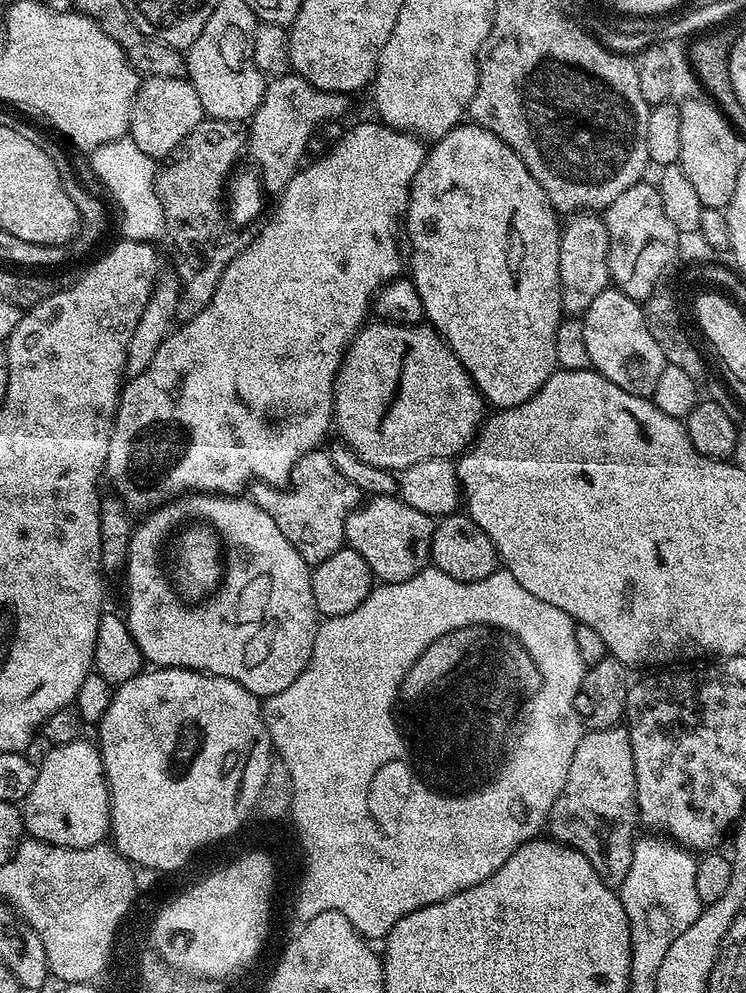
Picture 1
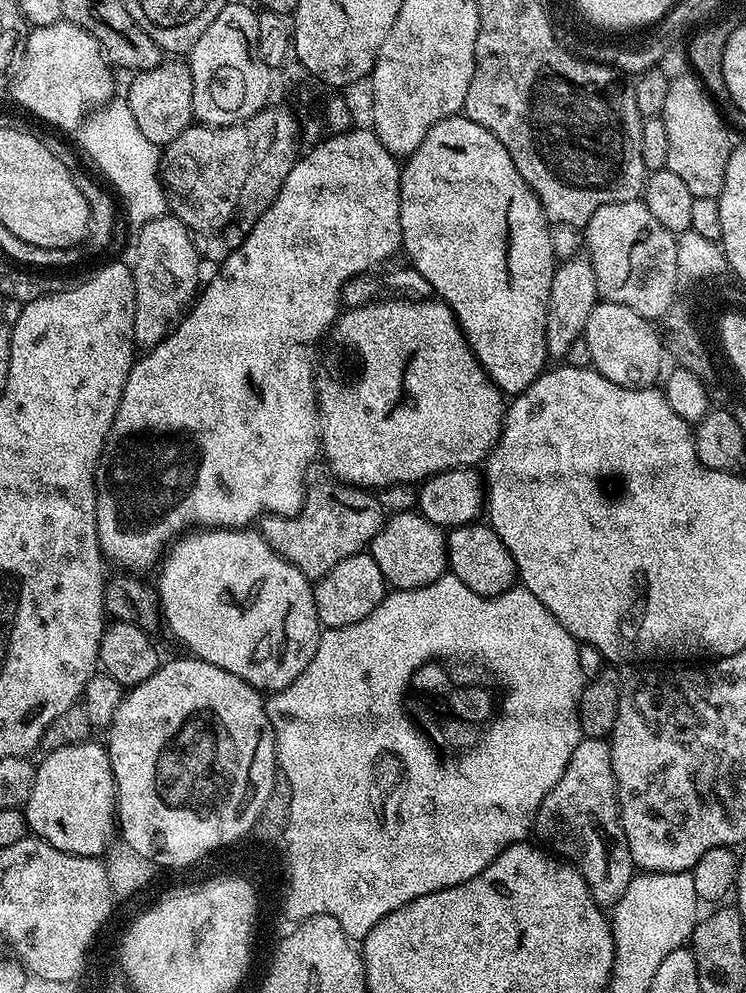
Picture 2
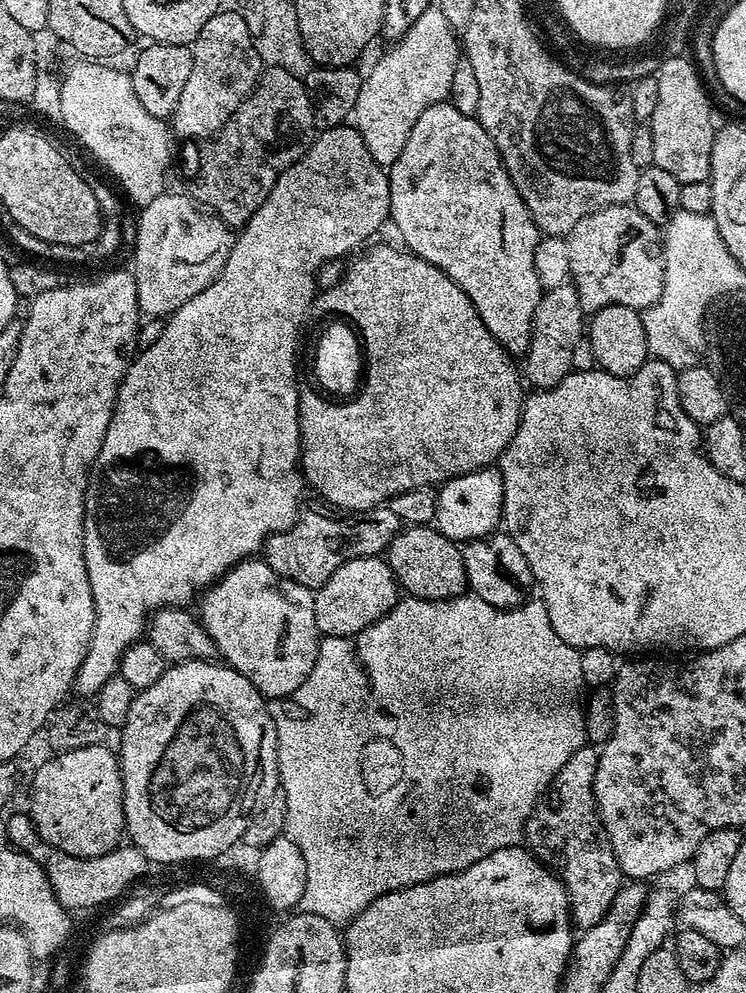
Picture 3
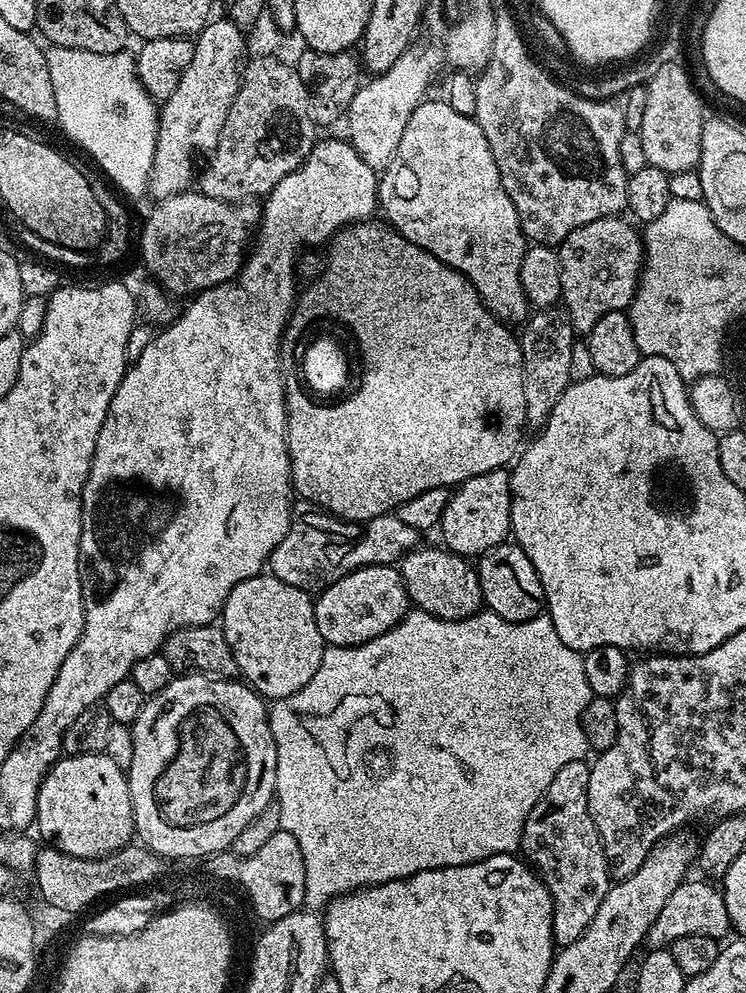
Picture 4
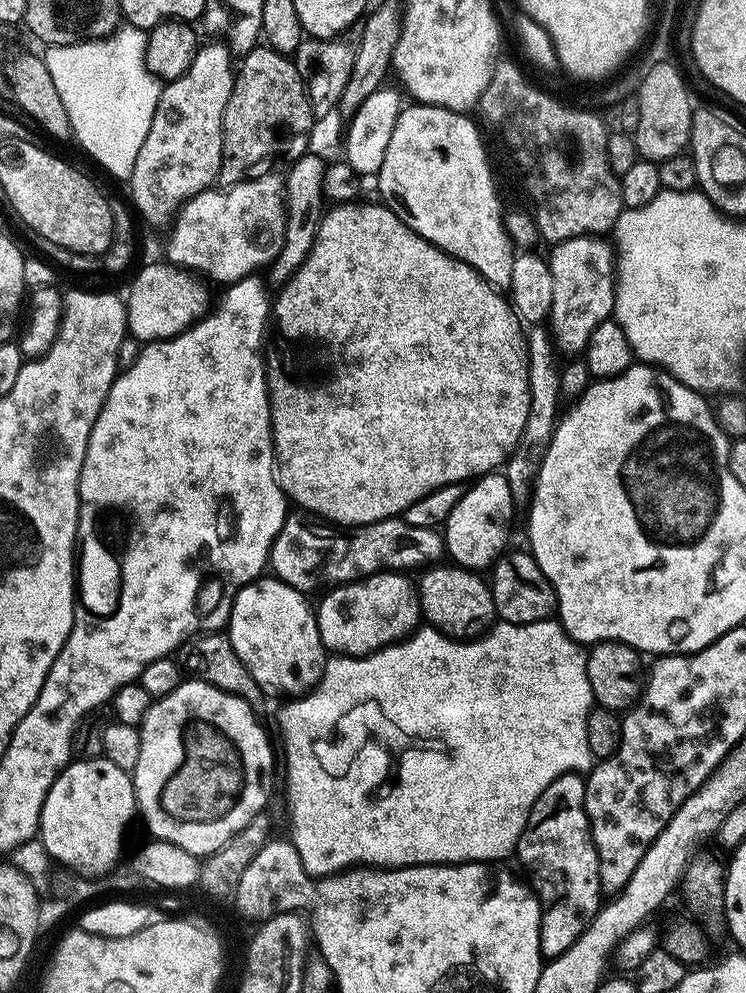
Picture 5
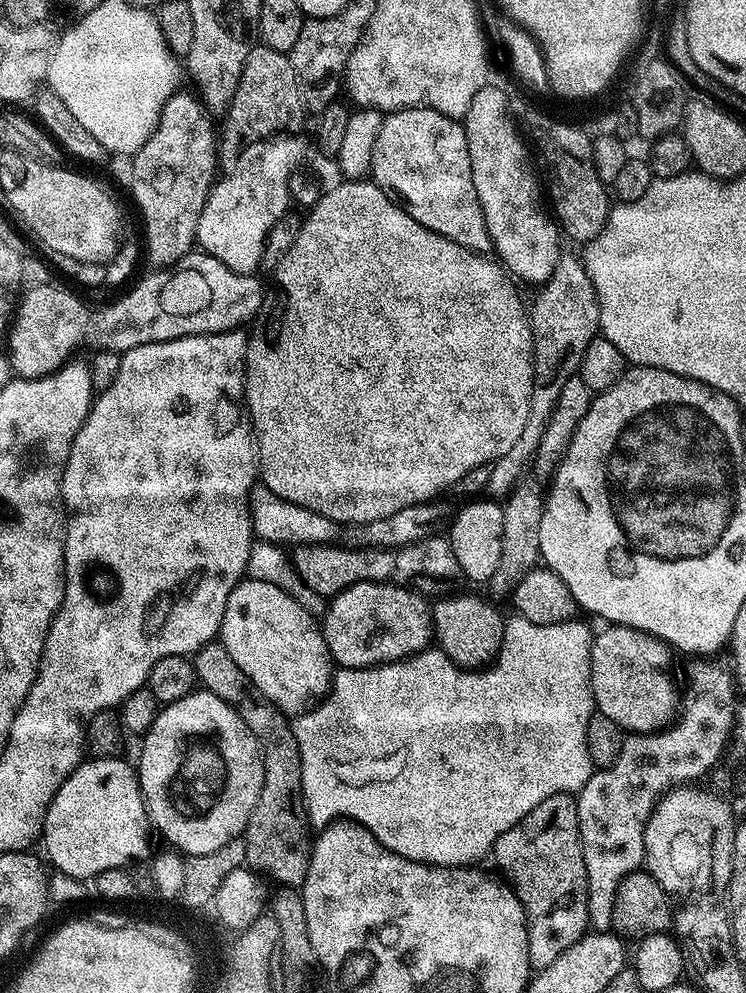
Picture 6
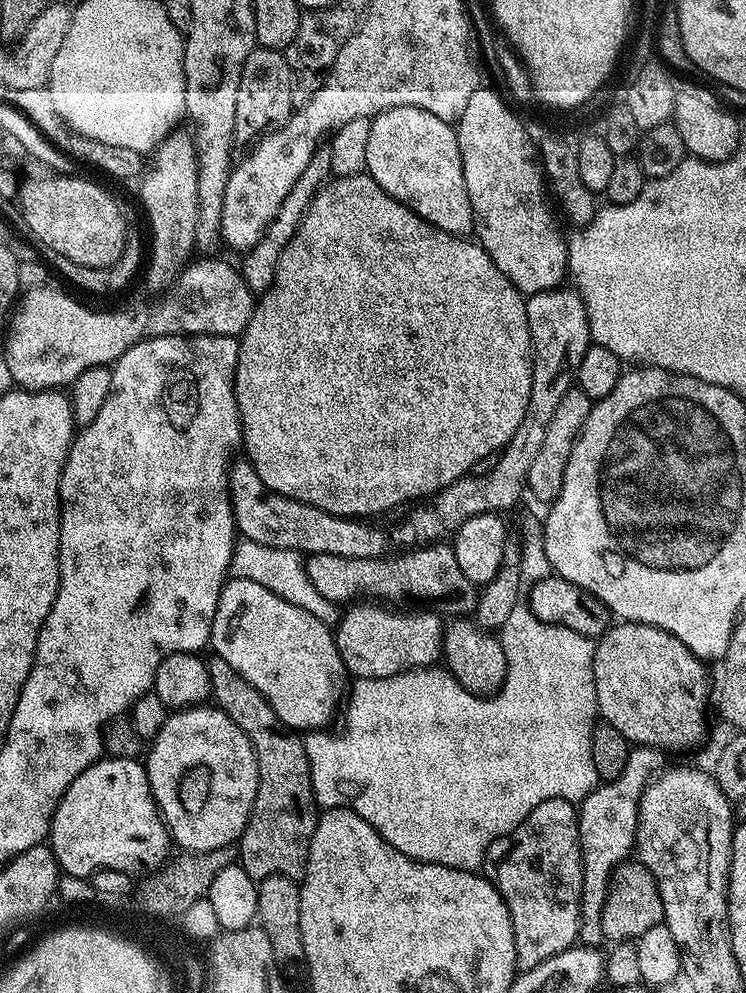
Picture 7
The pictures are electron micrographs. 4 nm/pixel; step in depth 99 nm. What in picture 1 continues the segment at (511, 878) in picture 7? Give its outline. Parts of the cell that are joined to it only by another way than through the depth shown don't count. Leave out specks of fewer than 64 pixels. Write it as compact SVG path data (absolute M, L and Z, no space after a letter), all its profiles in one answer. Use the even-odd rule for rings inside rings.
M617 726L607 728L606 730L588 730L585 731L583 738L578 742L578 750L574 750L574 759L570 762L570 774L566 774L566 786L562 790L562 794L558 794L558 798L554 802L554 806L548 815L548 823L546 825L551 839L557 844L565 844L567 848L578 850L586 858L586 862L590 862L590 866L594 866L594 870L598 870L598 878L602 878L602 882L606 882L606 886L613 890L619 889L622 882L626 882L626 874L630 874L630 862L632 861L632 845L638 839L638 813L636 810L636 775L634 774L634 754L630 746L630 738L628 737L627 727Z

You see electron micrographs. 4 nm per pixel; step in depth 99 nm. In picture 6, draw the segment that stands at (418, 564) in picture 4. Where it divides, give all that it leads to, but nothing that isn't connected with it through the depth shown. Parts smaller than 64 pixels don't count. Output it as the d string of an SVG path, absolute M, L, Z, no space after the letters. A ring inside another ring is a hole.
M459 592L441 595L437 599L440 601L431 605L434 640L440 651L445 652L454 663L459 664L461 668L476 670L481 666L491 665L500 652L500 647L504 641L506 620L505 617L500 617L499 610L490 601L483 600L480 596L471 596L468 592Z

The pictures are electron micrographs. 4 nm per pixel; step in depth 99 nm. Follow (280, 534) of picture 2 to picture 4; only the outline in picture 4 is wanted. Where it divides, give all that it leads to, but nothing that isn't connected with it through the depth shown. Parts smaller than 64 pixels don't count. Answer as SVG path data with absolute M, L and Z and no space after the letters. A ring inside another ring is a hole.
M316 514L313 520L297 519L288 528L288 533L274 546L266 565L271 575L277 576L290 586L309 594L325 592L338 578L346 578L359 568L379 564L399 565L402 557L421 543L422 533L414 526L406 526L395 514L376 516L363 525L357 536L348 536L349 525L328 514Z

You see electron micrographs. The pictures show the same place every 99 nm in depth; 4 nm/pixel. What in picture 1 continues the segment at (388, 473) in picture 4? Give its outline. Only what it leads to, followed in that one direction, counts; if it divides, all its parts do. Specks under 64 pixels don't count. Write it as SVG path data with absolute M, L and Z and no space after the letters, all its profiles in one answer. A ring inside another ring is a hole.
M387 322L369 323L367 326L357 332L351 344L348 345L348 351L344 354L344 361L340 364L340 369L334 382L334 394L332 395L332 418L335 431L340 431L343 443L357 456L362 458L362 462L370 462L370 466L378 466L393 474L399 474L405 468L414 466L416 462L426 462L430 458L442 458L443 460L452 460L459 457L476 439L477 432L480 431L480 425L486 419L486 401L480 392L474 386L470 374L458 362L458 358L450 350L450 346L436 332L436 329L424 324L389 324Z

